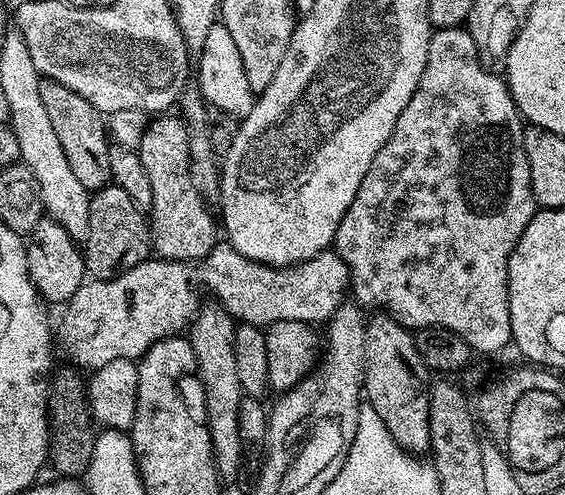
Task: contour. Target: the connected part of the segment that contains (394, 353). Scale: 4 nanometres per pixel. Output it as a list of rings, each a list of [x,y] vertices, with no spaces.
[[[384,312],[374,315],[365,323],[364,401],[379,412],[379,420],[383,420],[387,432],[391,432],[404,450],[417,456],[424,455],[429,450],[431,371],[425,365],[423,356],[419,356],[417,340],[410,327],[396,322]]]

